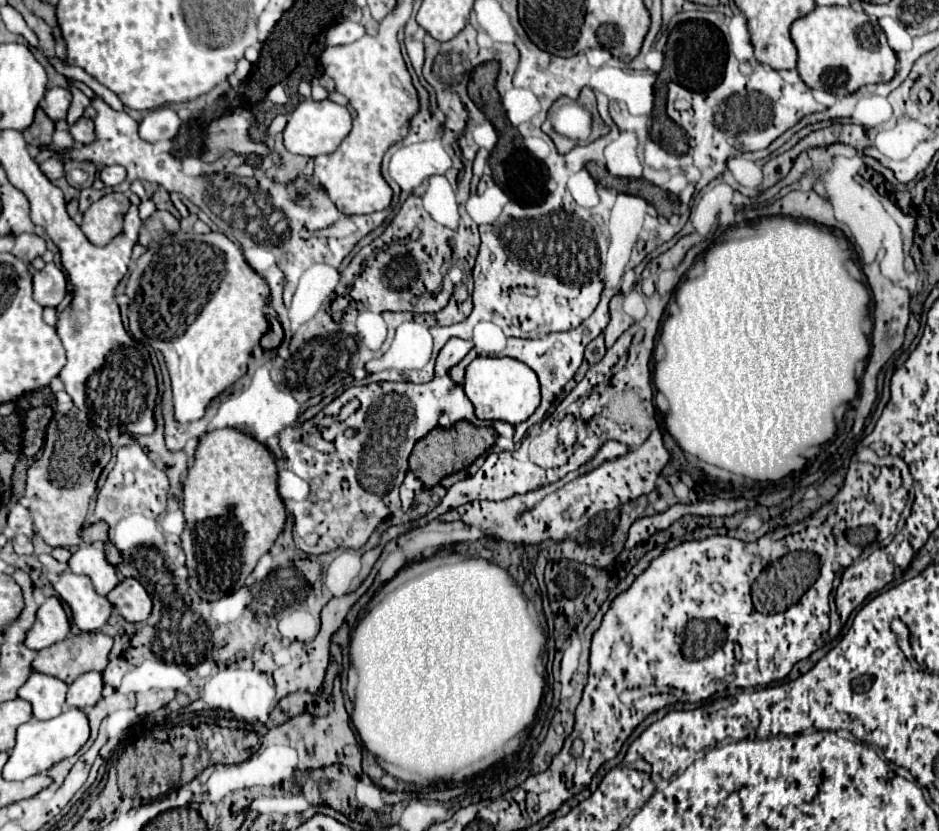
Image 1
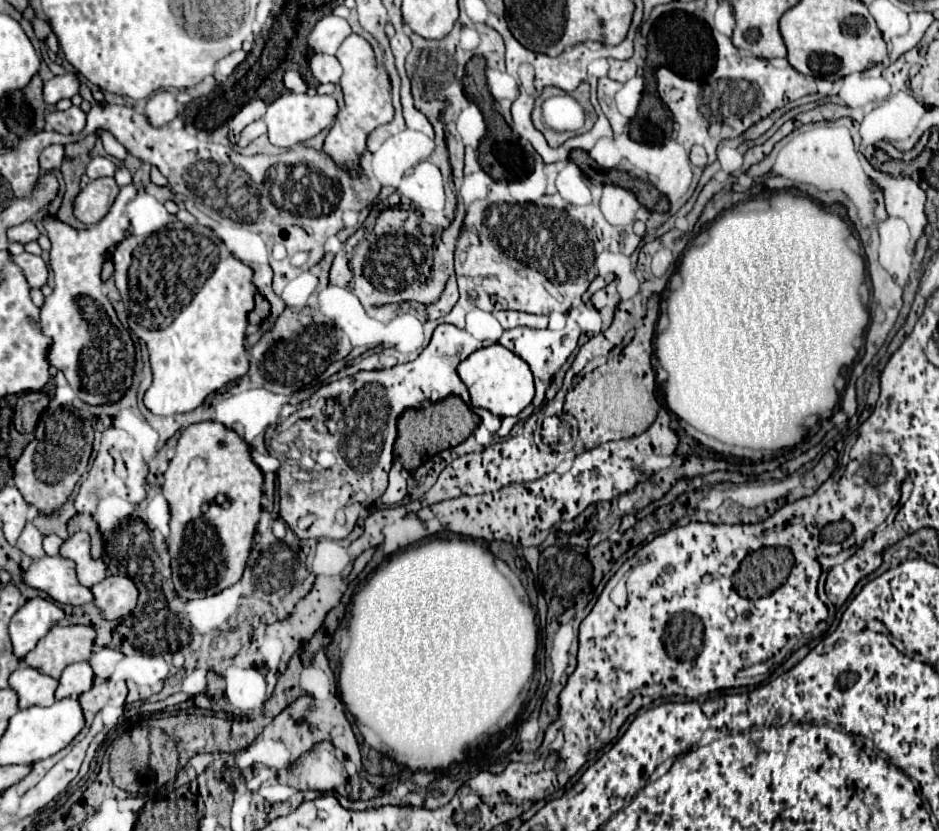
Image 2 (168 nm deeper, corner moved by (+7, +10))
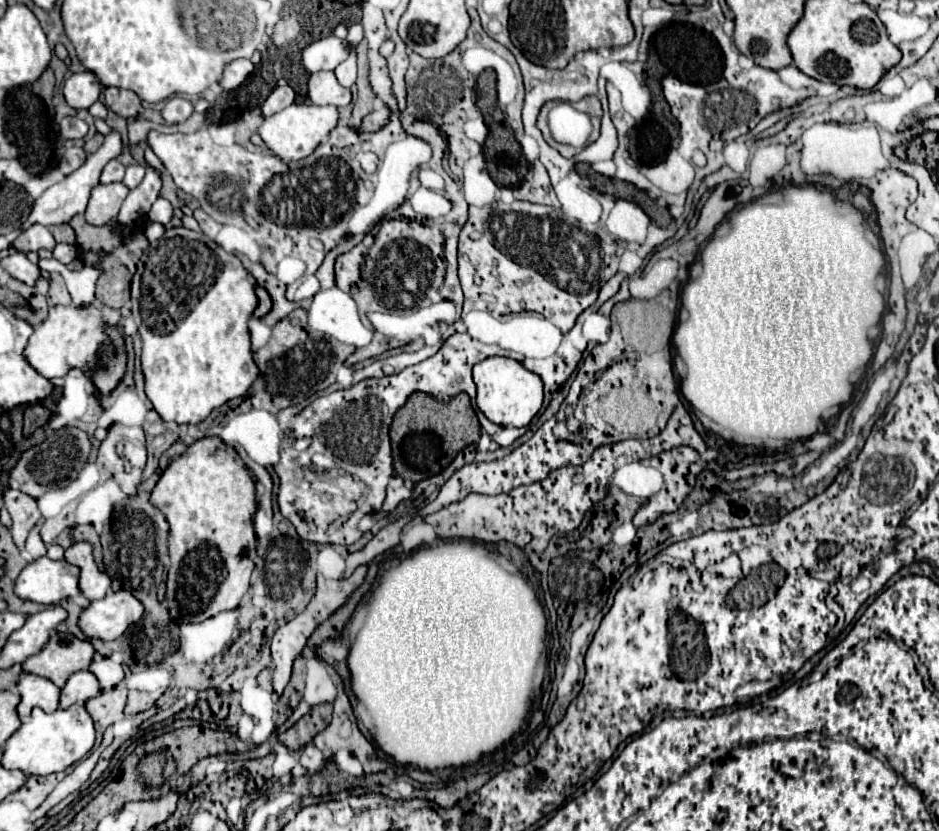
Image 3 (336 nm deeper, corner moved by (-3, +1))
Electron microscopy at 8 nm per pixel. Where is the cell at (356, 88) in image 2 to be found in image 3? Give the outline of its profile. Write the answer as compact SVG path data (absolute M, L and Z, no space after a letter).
M383 106L383 108L371 112L371 114L367 114L367 116L363 118L363 122L361 122L361 130L365 130L365 132L379 130L383 124L387 124L387 120L389 120L389 108Z

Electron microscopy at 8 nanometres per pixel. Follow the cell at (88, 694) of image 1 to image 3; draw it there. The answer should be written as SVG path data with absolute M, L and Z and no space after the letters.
M89 670L75 672L69 676L67 684L61 688L59 706L69 708L71 704L85 704L89 698L97 696L99 692L101 692L99 680Z

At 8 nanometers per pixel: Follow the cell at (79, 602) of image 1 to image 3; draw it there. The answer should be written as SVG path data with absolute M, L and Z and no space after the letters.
M41 556L21 570L15 582L15 594L23 600L51 606L63 598L79 594L77 580L79 568L67 560L51 560Z

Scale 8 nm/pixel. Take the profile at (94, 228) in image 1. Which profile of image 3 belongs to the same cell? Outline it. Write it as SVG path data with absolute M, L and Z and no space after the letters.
M121 182L111 184L97 184L91 190L91 198L85 210L85 220L93 226L105 226L113 222L119 214L121 202L129 194L129 188Z

